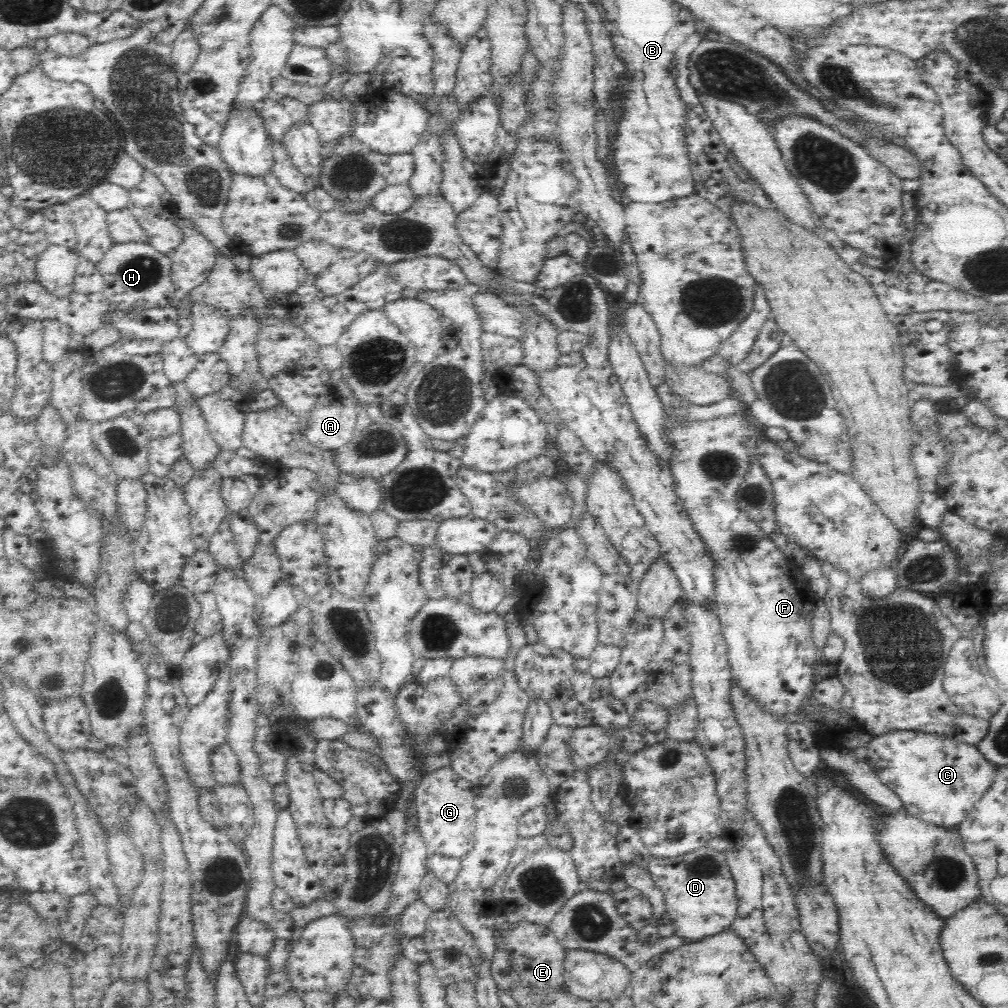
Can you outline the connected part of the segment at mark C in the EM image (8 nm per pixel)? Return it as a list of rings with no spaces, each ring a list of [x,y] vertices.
[[[894,730],[874,735],[864,750],[868,752],[866,758],[876,770],[878,778],[900,796],[906,810],[918,816],[918,819],[939,827],[956,828],[974,808],[976,801],[979,801],[984,796],[984,792],[992,786],[996,770],[998,770],[998,765],[988,761],[973,741],[967,740],[964,736],[952,734],[928,734],[921,730]]]

